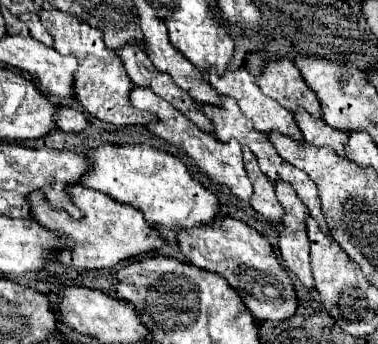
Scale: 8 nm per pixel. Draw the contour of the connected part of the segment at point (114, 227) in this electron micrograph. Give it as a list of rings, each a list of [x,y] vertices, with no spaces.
[[[73,186],[69,190],[71,200],[77,208],[81,208],[83,218],[75,220],[71,218],[65,210],[55,210],[47,204],[47,200],[43,196],[33,194],[31,196],[31,204],[33,204],[33,218],[43,224],[45,228],[57,232],[57,234],[67,234],[75,240],[75,248],[73,252],[57,252],[53,256],[53,260],[61,262],[63,266],[71,268],[71,270],[97,270],[97,268],[113,268],[115,264],[119,264],[121,260],[127,258],[135,258],[135,256],[143,256],[147,252],[155,252],[161,250],[165,240],[163,236],[145,220],[143,212],[133,208],[131,204],[123,204],[117,202],[113,198],[109,198],[103,192],[97,192],[93,188],[85,188],[85,186]]]

